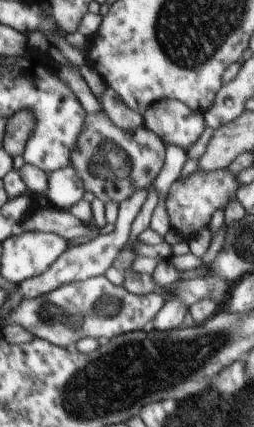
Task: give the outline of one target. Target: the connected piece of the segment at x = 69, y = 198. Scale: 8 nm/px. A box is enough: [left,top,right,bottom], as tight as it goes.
[47,165,85,210]

